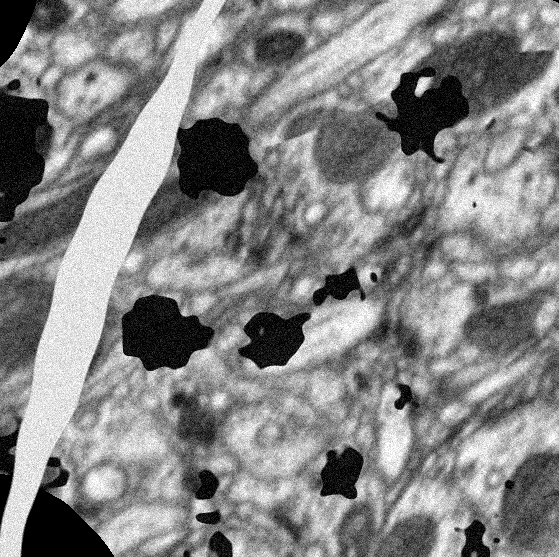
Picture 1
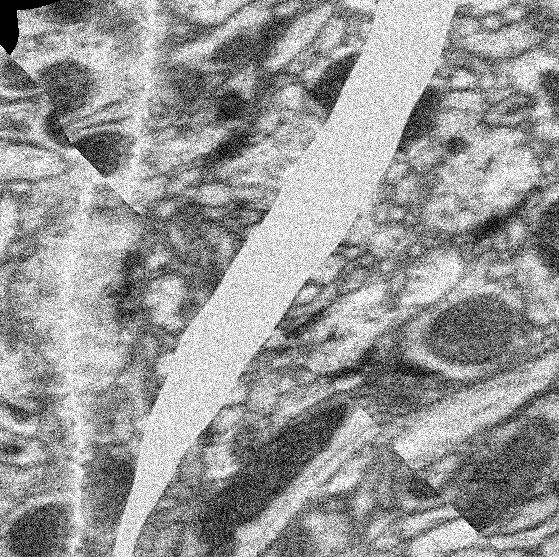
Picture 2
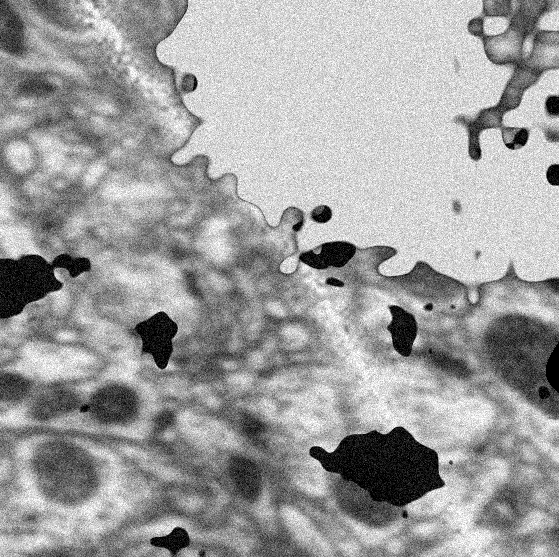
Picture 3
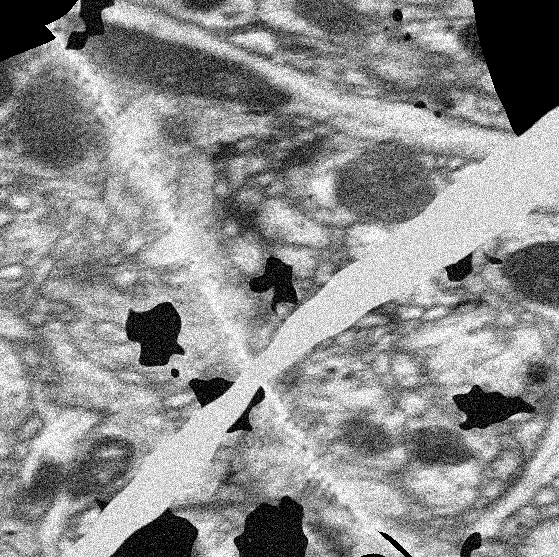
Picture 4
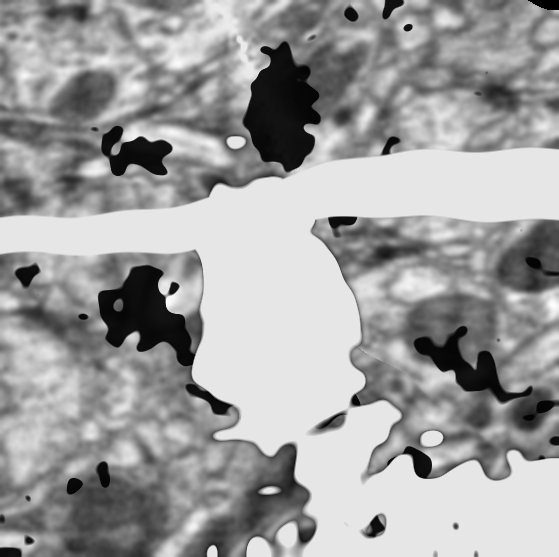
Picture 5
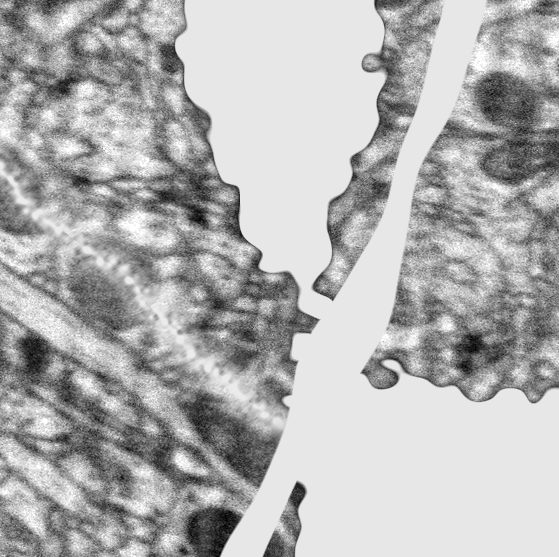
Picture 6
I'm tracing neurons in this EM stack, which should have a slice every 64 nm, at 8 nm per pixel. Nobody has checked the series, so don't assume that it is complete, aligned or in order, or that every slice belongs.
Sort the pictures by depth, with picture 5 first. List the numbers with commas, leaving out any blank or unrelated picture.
5, 1, 6, 4, 3, 2

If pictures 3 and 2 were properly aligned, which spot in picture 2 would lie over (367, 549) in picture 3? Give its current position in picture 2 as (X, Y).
(347, 30)

